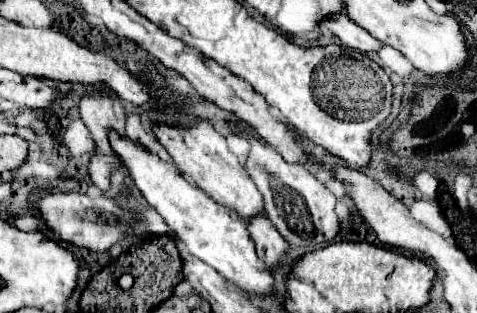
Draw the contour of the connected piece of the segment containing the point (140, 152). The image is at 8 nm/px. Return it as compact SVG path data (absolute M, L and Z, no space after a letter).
M111 133L111 145L123 157L131 179L135 181L147 203L167 221L173 235L185 243L191 255L205 261L225 279L229 279L235 287L247 293L271 295L275 291L275 279L271 275L271 269L255 253L255 243L247 231L245 221L239 221L237 217L233 219L231 213L223 209L223 205L215 205L209 195L187 183L175 165L165 163L155 153L147 151L143 145L133 143L127 137L115 137L115 133Z

